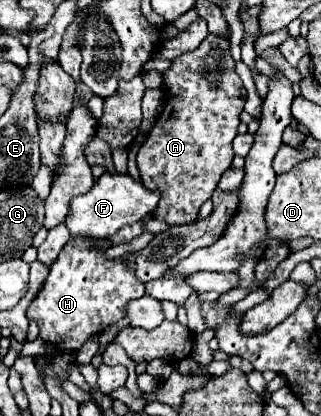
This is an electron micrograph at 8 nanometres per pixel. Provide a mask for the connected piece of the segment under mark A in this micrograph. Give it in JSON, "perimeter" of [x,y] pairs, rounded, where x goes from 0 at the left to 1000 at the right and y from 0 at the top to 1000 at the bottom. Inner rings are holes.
{"perimeter":[[[720,77],[701,91],[645,82],[614,120],[551,135],[533,163],[502,178],[514,255],[433,356],[427,404],[445,447],[502,466],[470,519],[533,543],[589,538],[620,519],[626,490],[664,471],[688,418],[720,404],[732,375],[720,341],[738,327],[769,216],[732,173],[713,87]]]}

